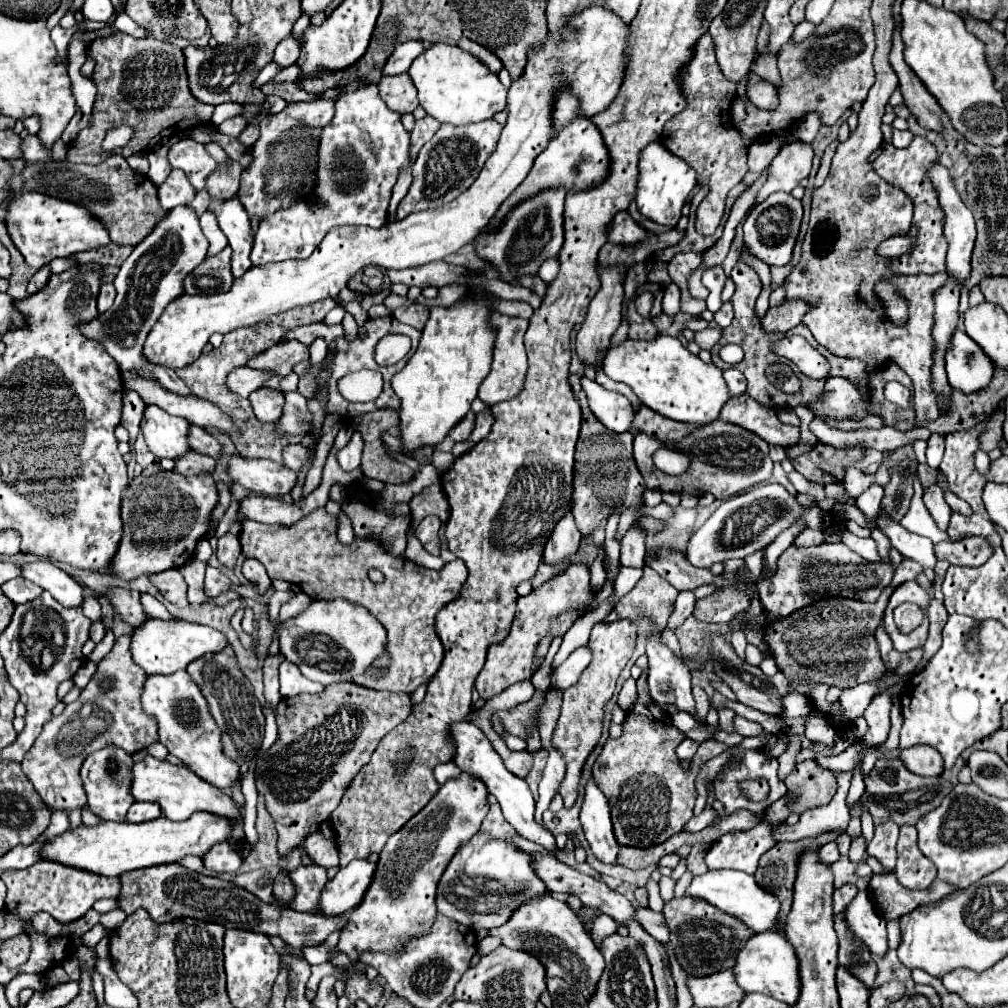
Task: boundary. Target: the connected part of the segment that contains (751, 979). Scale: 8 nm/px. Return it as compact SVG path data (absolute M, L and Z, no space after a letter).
M764 931L752 935L746 945L740 949L734 965L734 977L736 983L746 993L762 993L768 997L774 997L778 1001L784 1001L788 1005L794 1005L800 993L800 979L798 979L798 959L794 955L794 949L786 941L784 935L776 931Z

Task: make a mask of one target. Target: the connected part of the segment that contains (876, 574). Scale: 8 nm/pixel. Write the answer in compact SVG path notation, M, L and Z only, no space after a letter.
M822 543L810 549L788 547L778 557L776 573L770 579L758 583L758 595L770 617L786 617L824 595L854 597L872 603L880 597L882 589L892 581L892 575L892 567L886 567L886 563L870 563L852 549L848 549L844 543Z

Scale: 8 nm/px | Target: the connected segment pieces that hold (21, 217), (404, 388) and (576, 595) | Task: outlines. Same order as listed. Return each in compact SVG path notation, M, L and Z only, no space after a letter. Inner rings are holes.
M36 191L10 195L6 207L6 229L16 249L34 269L40 269L44 263L50 263L56 257L70 257L72 253L94 249L110 241L106 229L94 219L94 215L86 213L86 209L62 199L46 197Z
M472 291L450 307L432 307L430 319L422 329L416 353L406 367L394 375L392 387L402 401L400 431L404 453L410 455L420 445L436 445L450 427L454 427L468 411L478 395L480 383L490 373L492 347L496 329L490 325L496 295Z
M572 565L560 577L554 577L552 581L534 589L530 595L518 597L516 617L512 621L510 633L500 643L488 647L484 669L476 677L476 691L478 691L480 699L488 701L494 695L502 693L506 687L510 687L512 683L530 679L534 673L534 667L532 667L534 645L546 633L564 635L566 629L572 625L572 621L576 617L580 617L584 613L584 609L588 607L588 603L592 603L592 601L594 601L594 595L590 593L590 575L588 575L586 567L582 567L582 565ZM560 615L564 615L562 617L564 621L554 621Z

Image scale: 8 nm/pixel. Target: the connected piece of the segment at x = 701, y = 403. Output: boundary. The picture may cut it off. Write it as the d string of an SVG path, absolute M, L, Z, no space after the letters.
M660 335L650 341L626 339L608 349L602 369L610 379L632 387L646 407L674 421L698 425L712 423L718 417L720 407L730 397L722 371L716 365L702 363L676 337L670 335Z

